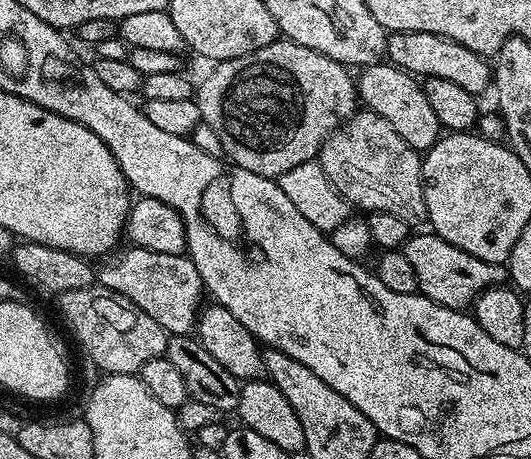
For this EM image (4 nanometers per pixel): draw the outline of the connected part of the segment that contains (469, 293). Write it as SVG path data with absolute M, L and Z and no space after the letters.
M423 231L412 232L401 251L405 259L409 259L413 272L417 274L419 292L424 297L433 299L433 303L463 311L474 306L475 300L487 289L502 286L508 280L506 264L485 263L485 259L477 259L477 255L461 251L461 247L441 239L433 231L419 232Z

